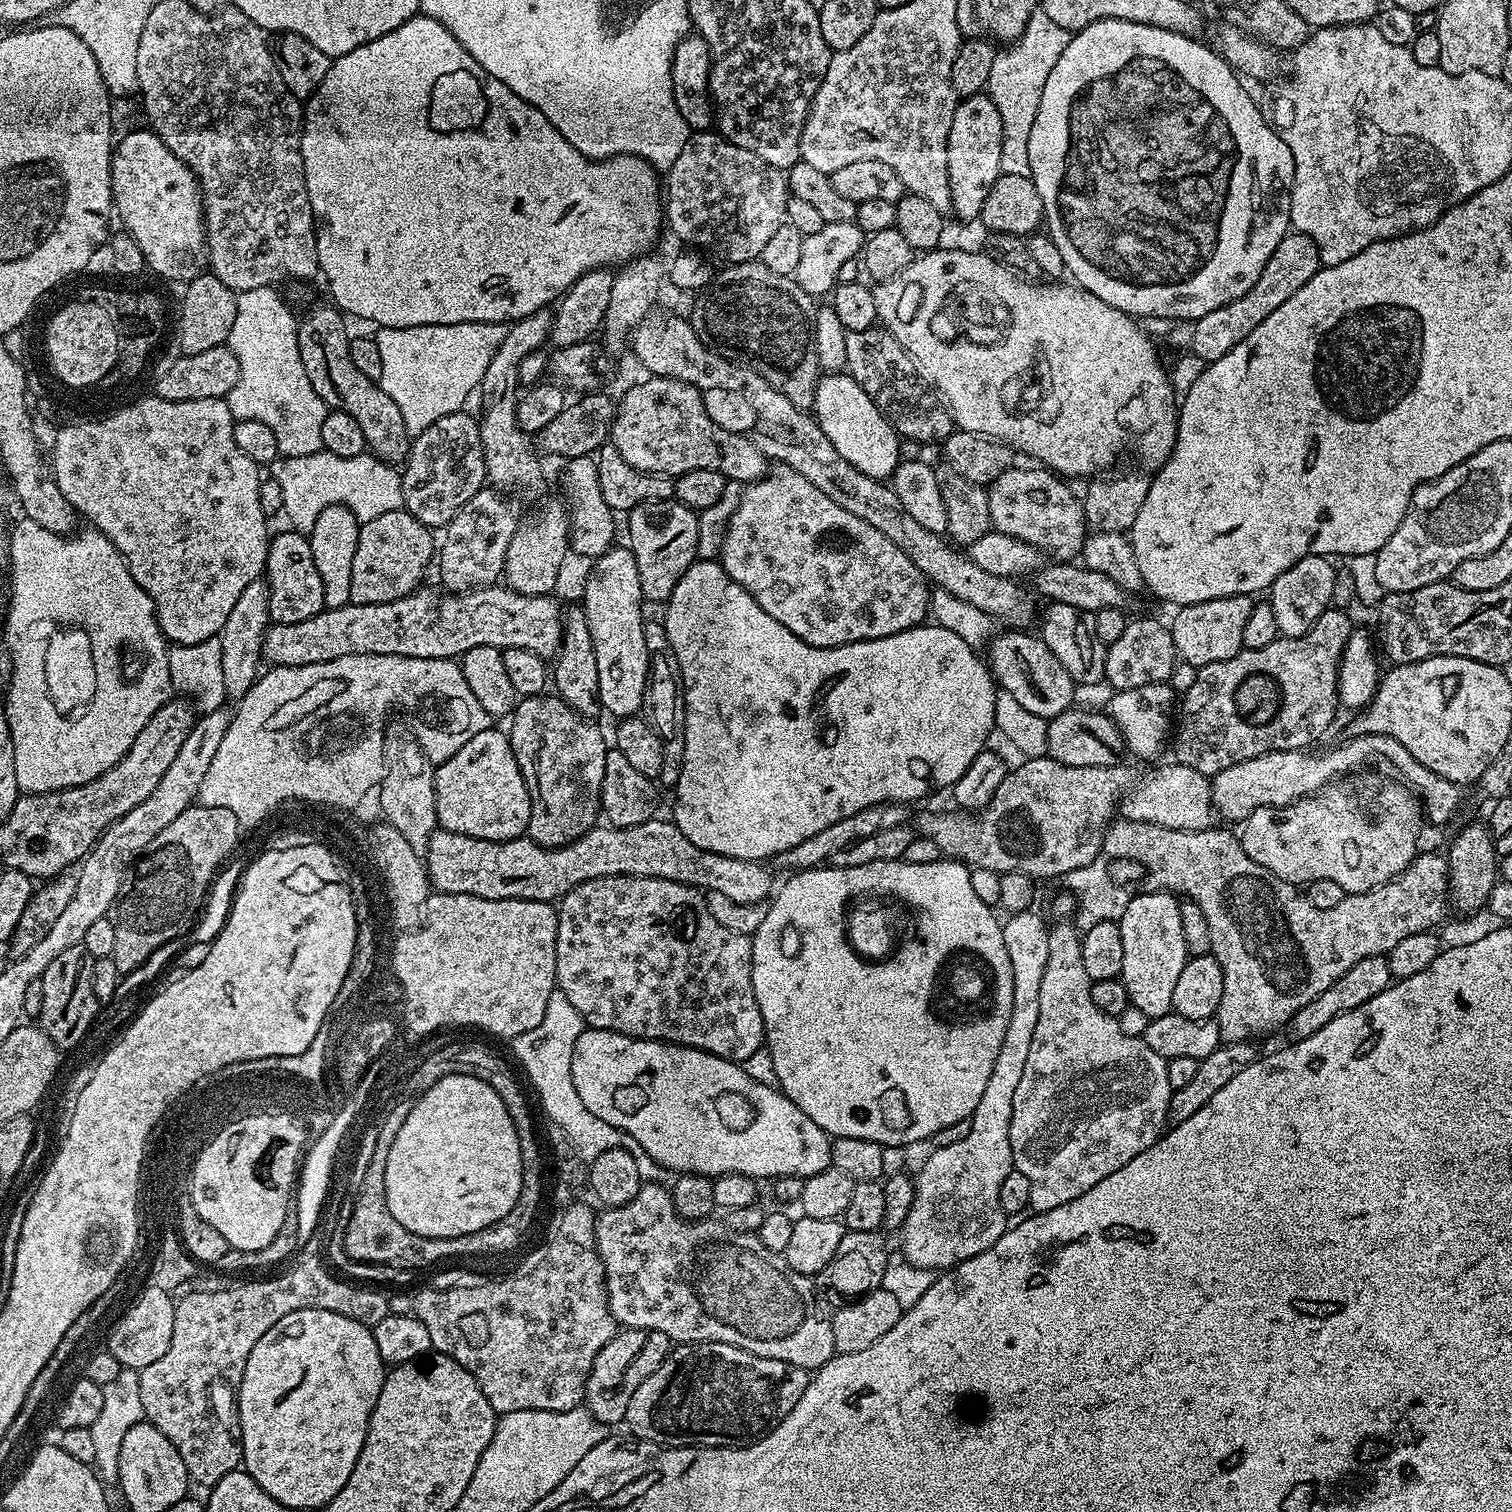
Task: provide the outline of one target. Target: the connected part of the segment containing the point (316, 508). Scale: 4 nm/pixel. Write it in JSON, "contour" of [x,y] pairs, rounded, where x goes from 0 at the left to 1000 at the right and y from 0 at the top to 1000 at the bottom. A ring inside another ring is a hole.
{"contour":[[[214,298],[208,298],[204,299],[202,302],[200,300],[188,302],[183,304],[183,306],[179,308],[179,310],[179,317],[183,317],[184,321],[187,321],[187,341],[190,341],[191,345],[193,346],[191,347],[195,351],[202,353],[206,352],[210,340],[213,340],[213,337],[216,337],[216,335],[221,335],[222,333],[226,333],[231,336],[235,341],[236,344],[239,345],[245,343],[250,343],[250,340],[263,339],[267,336],[265,312],[260,308],[253,304],[249,304],[245,300],[235,302],[234,303],[226,303],[224,300],[218,300]]]}

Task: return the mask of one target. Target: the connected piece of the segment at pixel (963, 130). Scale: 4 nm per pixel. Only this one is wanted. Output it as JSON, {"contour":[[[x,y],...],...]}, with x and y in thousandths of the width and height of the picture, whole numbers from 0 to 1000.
{"contour":[[[653,62],[637,64],[631,73],[626,94],[626,108],[628,112],[630,140],[635,146],[647,146],[652,128],[663,115],[663,77]]]}

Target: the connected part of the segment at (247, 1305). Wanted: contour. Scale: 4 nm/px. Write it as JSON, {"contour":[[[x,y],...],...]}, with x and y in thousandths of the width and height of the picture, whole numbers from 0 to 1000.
{"contour":[[[211,819],[204,824],[204,831],[198,833],[195,839],[187,845],[180,843],[178,847],[156,848],[152,853],[124,856],[117,859],[112,893],[104,901],[92,905],[96,940],[106,946],[118,959],[128,982],[144,981],[149,975],[159,970],[161,965],[159,945],[160,909],[165,893],[168,893],[171,885],[184,872],[189,872],[194,866],[218,866],[245,879],[257,870],[257,861],[253,861],[249,856],[222,849],[215,844],[210,831],[206,831],[206,828],[213,828]]]}

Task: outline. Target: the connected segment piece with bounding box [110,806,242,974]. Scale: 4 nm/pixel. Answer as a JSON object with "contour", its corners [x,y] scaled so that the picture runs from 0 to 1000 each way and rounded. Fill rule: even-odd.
{"contour":[[[134,533],[123,535],[120,538],[118,538],[118,541],[115,541],[115,544],[112,544],[112,546],[110,546],[104,552],[102,560],[85,575],[74,597],[73,607],[75,610],[76,618],[74,636],[75,639],[78,639],[80,644],[84,644],[94,639],[105,626],[118,622],[120,620],[119,618],[128,613],[141,582],[155,563],[156,558],[159,558],[159,552],[159,544],[152,536]]]}

